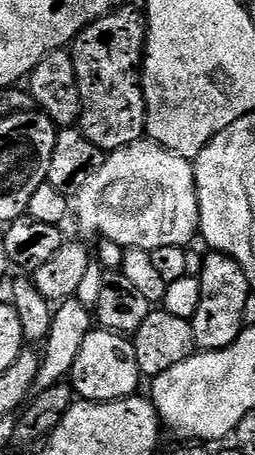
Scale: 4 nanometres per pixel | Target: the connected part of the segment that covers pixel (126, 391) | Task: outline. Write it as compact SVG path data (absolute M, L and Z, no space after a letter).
M93 330L86 334L86 342L82 342L82 350L78 350L78 358L74 358L70 373L70 387L79 399L125 400L141 391L140 383L138 354L134 354L134 346L127 335L107 330Z

